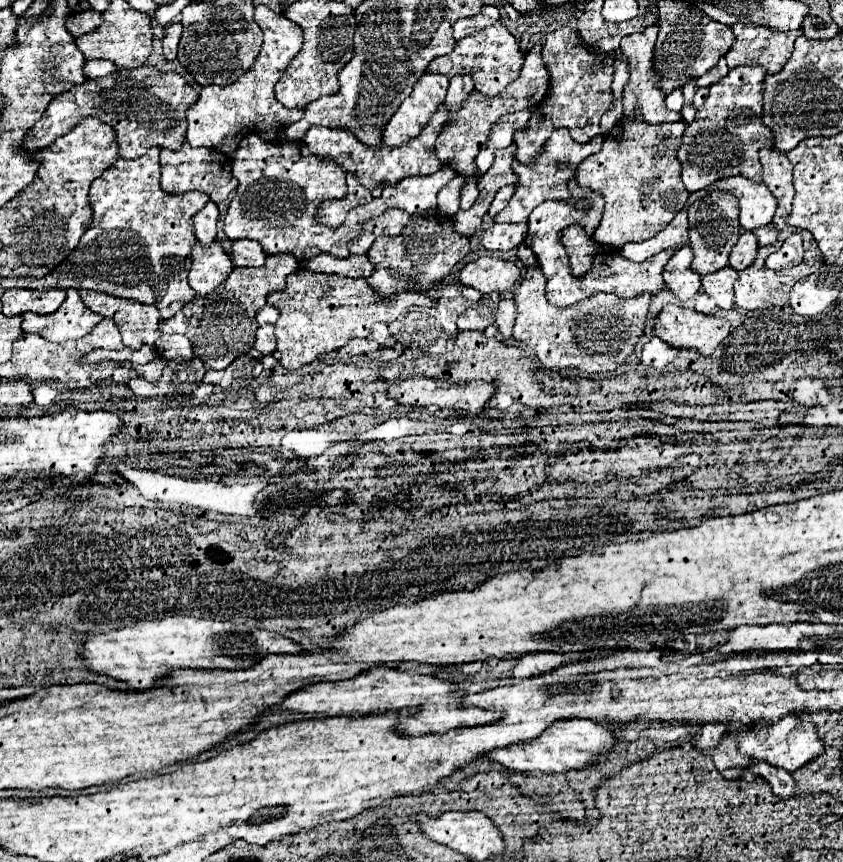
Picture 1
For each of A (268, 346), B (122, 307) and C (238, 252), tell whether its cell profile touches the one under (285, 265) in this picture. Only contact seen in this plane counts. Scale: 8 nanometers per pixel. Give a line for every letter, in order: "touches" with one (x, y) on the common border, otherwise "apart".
A: touches (254, 338)
B: touches (158, 326)
C: touches (253, 266)

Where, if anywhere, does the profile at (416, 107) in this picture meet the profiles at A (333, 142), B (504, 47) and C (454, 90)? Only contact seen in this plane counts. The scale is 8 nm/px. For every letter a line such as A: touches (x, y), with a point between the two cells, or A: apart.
A: touches (419, 132)
B: touches (438, 73)
C: touches (446, 89)

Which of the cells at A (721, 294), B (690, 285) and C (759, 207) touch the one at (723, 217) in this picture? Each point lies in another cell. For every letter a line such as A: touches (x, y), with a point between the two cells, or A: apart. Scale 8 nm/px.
A: touches (715, 271)
B: touches (691, 262)
C: touches (739, 206)

